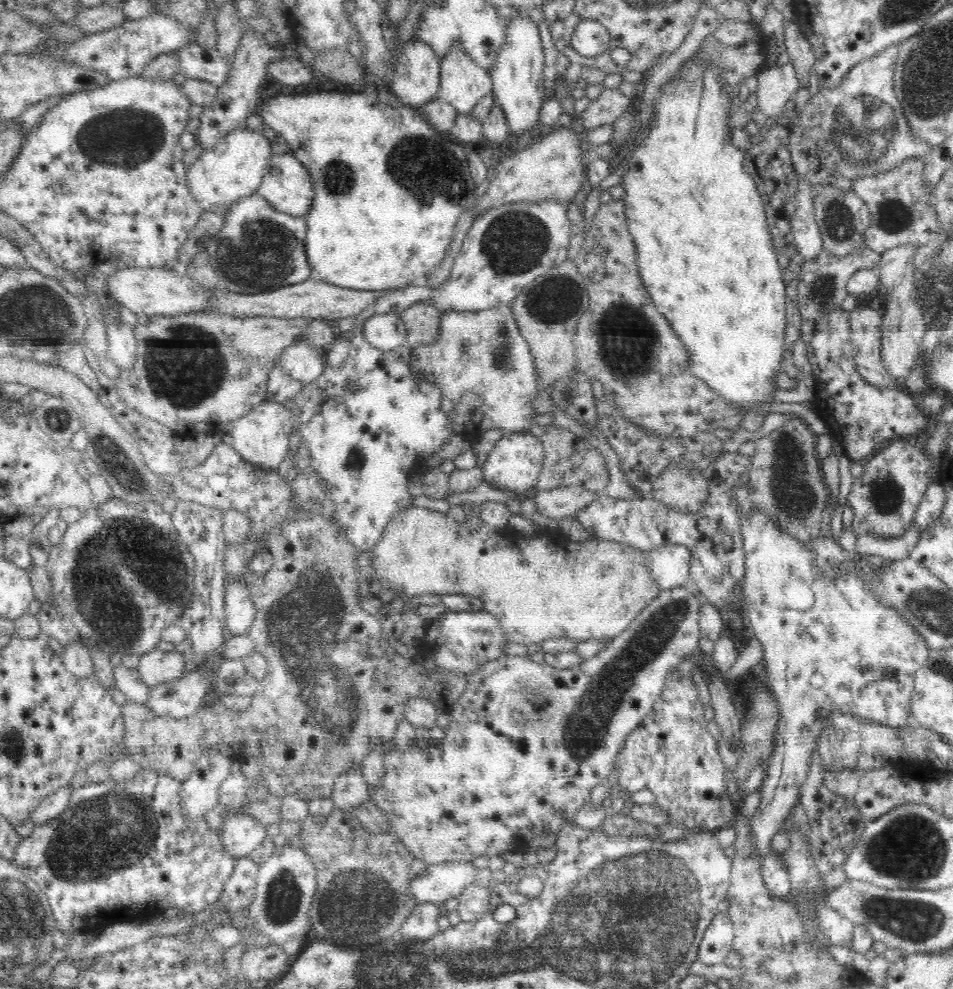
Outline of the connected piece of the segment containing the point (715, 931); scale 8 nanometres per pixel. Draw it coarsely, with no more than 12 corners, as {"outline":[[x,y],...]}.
{"outline":[[722,909],[707,926],[697,960],[711,966],[732,954],[734,929]]}

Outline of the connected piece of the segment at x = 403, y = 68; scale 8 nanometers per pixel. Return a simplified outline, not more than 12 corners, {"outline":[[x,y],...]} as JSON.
{"outline":[[422,40],[398,57],[391,87],[400,105],[437,96],[440,59]]}

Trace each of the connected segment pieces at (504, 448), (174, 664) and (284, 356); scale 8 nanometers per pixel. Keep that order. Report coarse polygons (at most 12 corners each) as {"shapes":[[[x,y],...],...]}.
{"shapes":[[[525,432],[501,438],[480,467],[498,491],[531,497],[544,447]],[[149,650],[137,671],[156,686],[180,678],[185,659],[177,650]],[[304,340],[278,358],[301,383],[316,380],[326,352]]]}

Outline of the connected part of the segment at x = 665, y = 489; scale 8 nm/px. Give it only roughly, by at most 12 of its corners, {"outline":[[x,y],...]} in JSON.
{"outline":[[669,465],[650,498],[690,514],[710,490],[700,470]]}

